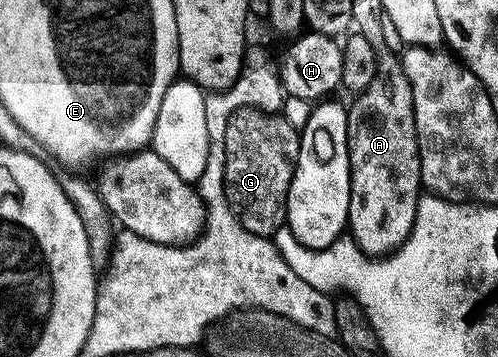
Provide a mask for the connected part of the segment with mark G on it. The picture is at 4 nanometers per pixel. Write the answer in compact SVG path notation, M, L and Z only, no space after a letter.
M252 109L238 112L228 121L228 129L224 133L224 185L226 186L226 204L232 213L239 217L246 215L278 215L285 216L288 189L292 185L294 170L298 164L300 149L300 131L293 127L278 113L261 113Z

